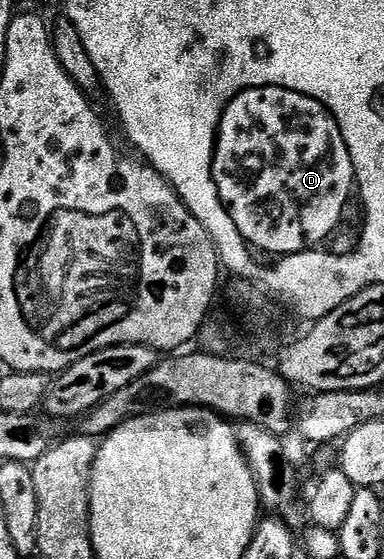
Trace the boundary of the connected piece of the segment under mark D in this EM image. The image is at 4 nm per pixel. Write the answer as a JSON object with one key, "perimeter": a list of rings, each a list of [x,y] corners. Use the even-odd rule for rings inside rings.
{"perimeter":[[[247,88],[232,99],[216,134],[212,177],[242,238],[253,249],[273,252],[276,258],[319,249],[323,245],[320,243],[339,226],[348,195],[354,192],[350,150],[328,105],[285,88]]]}

